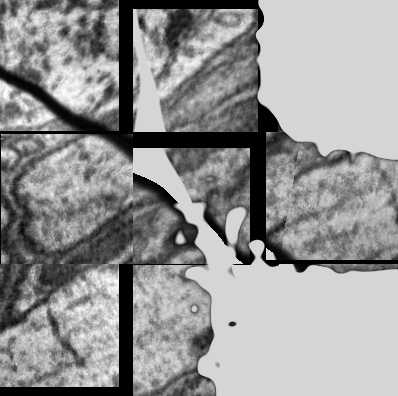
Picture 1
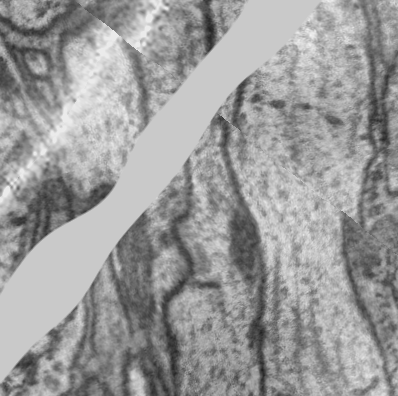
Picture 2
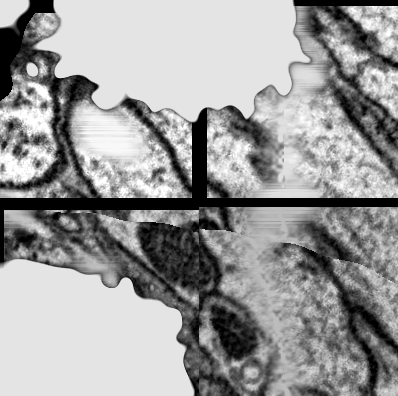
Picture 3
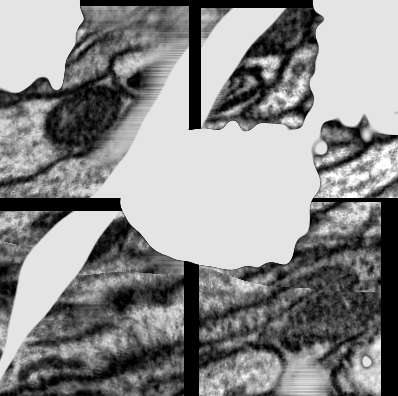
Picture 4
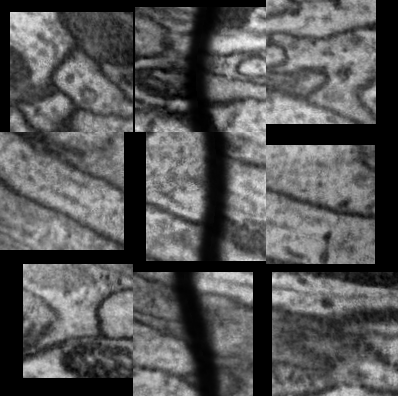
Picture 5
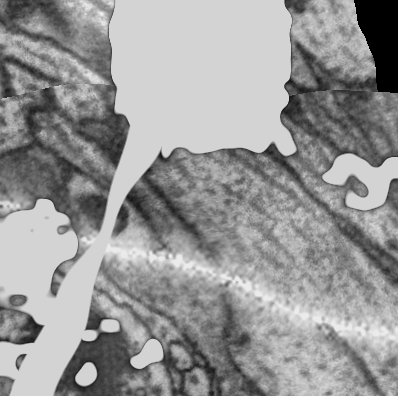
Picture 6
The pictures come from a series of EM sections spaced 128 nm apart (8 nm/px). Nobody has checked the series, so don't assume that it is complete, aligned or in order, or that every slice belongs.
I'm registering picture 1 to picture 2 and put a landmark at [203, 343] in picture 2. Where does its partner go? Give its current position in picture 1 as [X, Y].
[243, 185]

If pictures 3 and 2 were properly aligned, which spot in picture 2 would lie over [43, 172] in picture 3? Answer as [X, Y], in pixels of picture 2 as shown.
[23, 3]

